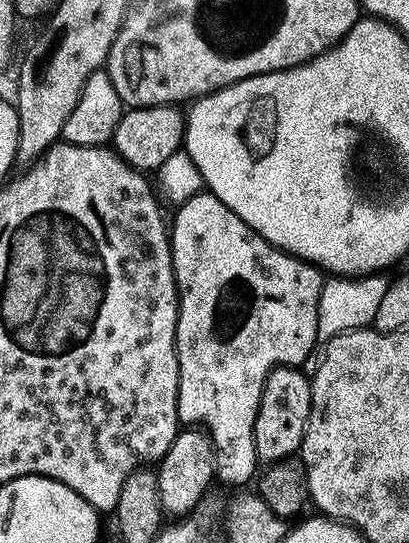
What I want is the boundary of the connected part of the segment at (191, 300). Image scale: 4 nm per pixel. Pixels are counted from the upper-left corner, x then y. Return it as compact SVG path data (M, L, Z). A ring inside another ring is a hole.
M200 191L195 194L193 197L187 200L187 202L182 203L178 206L176 210L176 217L173 221L171 221L171 230L170 230L170 249L172 251L172 259L173 259L173 276L176 279L176 287L177 287L177 319L176 319L176 335L175 335L175 343L176 343L176 362L179 363L179 393L176 396L176 413L177 420L180 424L188 425L191 427L201 426L206 429L206 432L210 436L210 440L214 446L214 476L218 482L223 481L225 483L229 483L231 485L241 485L237 487L243 487L243 485L247 482L249 484L254 480L256 473L259 469L259 462L257 460L257 448L254 445L254 425L255 419L258 415L259 403L262 401L262 391L265 386L265 381L267 375L273 368L278 367L278 365L286 365L289 368L299 367L303 365L303 361L310 355L313 347L318 344L317 339L317 331L318 331L318 297L321 294L321 288L324 285L325 277L322 273L322 270L315 265L310 264L308 261L302 260L300 257L295 257L293 254L287 253L284 250L279 248L275 248L273 244L269 241L263 239L262 236L259 236L258 233L250 228L249 225L243 223L241 219L229 207L222 203L222 201L215 196L213 193L208 191ZM217 326L225 326L228 331L231 332L227 337L221 337L217 333Z

